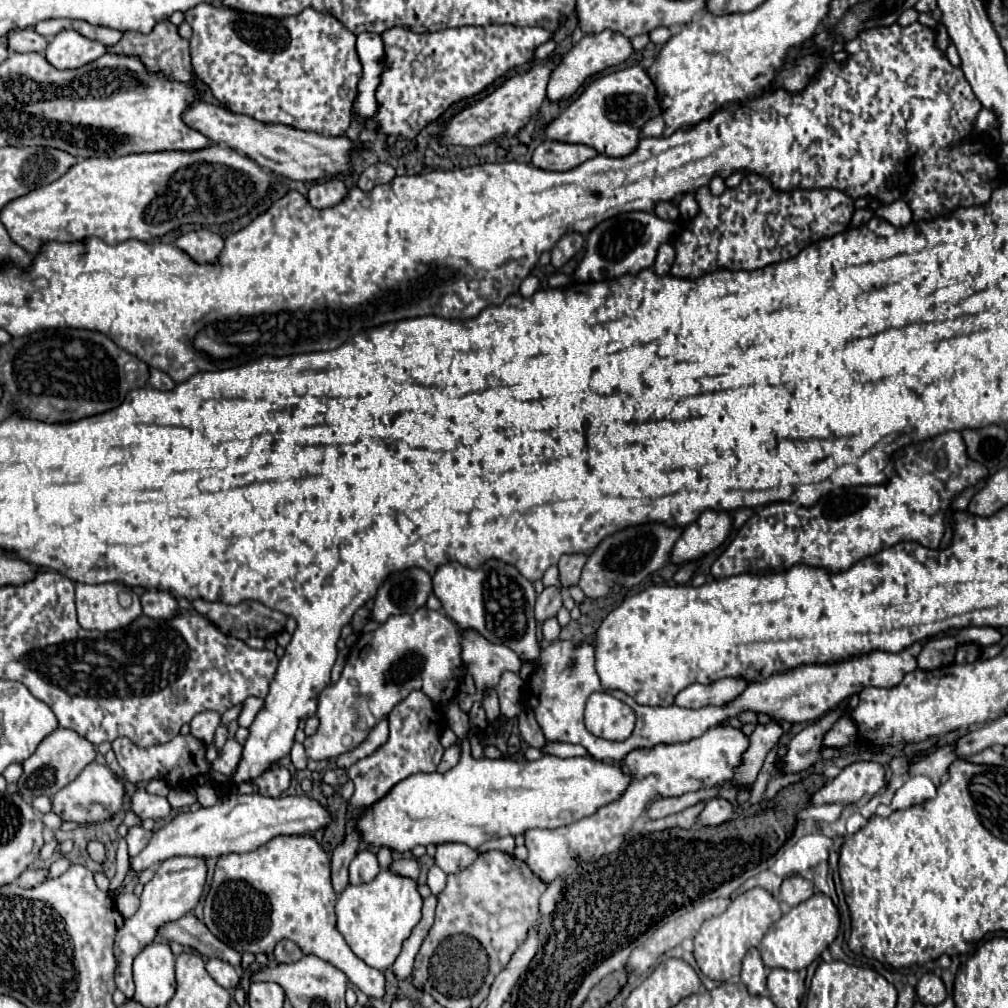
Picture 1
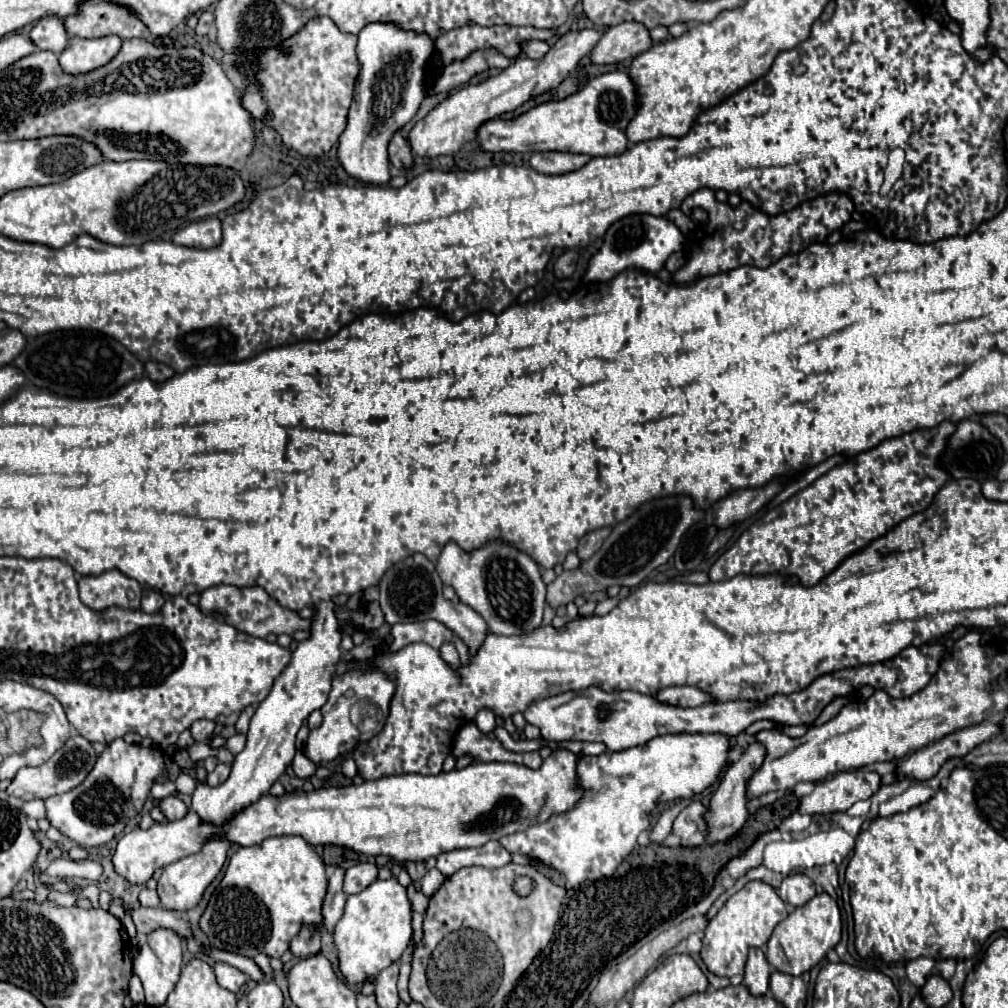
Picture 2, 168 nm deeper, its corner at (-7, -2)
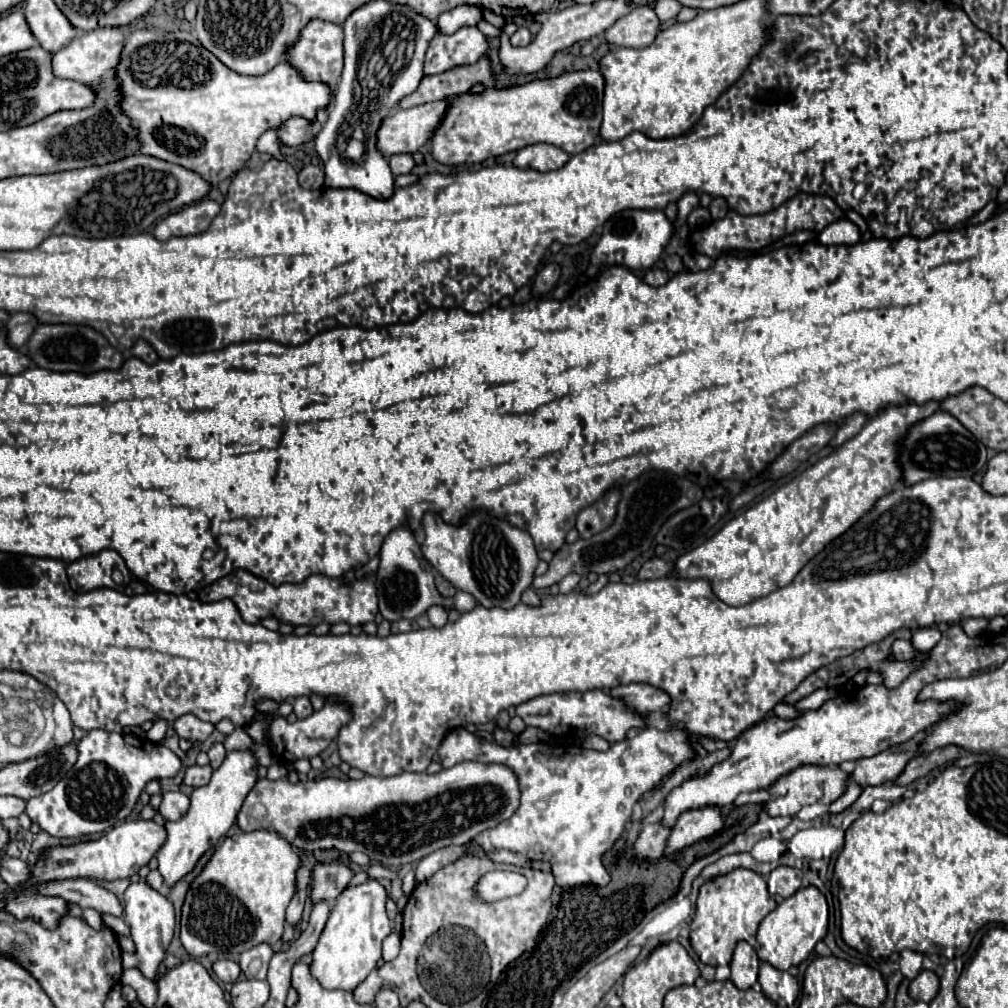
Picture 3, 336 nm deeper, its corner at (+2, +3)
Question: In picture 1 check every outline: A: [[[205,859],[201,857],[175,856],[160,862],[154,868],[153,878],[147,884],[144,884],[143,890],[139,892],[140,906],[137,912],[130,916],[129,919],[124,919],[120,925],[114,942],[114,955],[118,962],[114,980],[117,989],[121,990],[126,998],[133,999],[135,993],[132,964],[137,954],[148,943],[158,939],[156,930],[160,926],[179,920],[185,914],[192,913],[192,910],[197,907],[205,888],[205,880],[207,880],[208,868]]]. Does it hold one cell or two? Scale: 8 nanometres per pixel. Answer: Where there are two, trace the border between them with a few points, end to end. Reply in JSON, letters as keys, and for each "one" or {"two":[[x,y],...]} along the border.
{"A":"one"}

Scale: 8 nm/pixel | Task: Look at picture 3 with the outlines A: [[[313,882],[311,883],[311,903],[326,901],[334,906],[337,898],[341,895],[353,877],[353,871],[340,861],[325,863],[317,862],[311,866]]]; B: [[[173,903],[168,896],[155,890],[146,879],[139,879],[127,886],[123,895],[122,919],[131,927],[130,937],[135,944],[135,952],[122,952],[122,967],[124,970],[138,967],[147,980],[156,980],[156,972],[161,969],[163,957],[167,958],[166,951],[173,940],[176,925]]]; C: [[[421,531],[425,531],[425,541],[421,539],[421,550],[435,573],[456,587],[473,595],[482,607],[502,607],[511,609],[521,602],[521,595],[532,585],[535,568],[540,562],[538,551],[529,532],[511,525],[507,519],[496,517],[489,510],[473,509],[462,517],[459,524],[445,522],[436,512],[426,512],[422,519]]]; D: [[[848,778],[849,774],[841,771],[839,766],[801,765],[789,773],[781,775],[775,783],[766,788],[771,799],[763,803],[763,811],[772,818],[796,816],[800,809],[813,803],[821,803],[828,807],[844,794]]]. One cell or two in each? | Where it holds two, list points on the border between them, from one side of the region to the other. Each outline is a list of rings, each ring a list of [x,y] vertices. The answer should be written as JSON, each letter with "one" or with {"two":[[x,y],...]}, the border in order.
{"A":"one","B":"one","C":"one","D":"one"}

